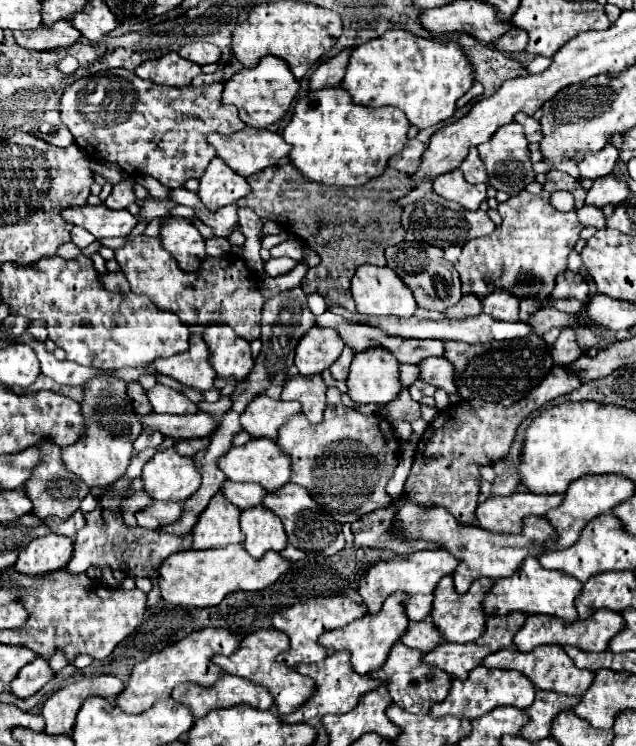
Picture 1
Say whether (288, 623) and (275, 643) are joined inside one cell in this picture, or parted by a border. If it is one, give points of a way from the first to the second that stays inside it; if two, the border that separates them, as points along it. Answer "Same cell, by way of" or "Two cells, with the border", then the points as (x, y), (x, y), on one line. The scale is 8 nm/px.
Two cells, with the border (273, 627), (287, 634), (290, 641), (289, 648), (283, 651), (276, 660), (279, 663), (287, 664), (289, 667), (295, 667)

